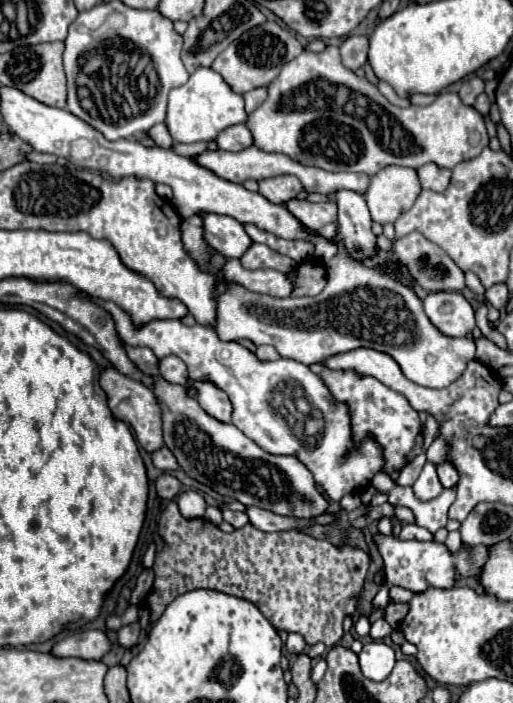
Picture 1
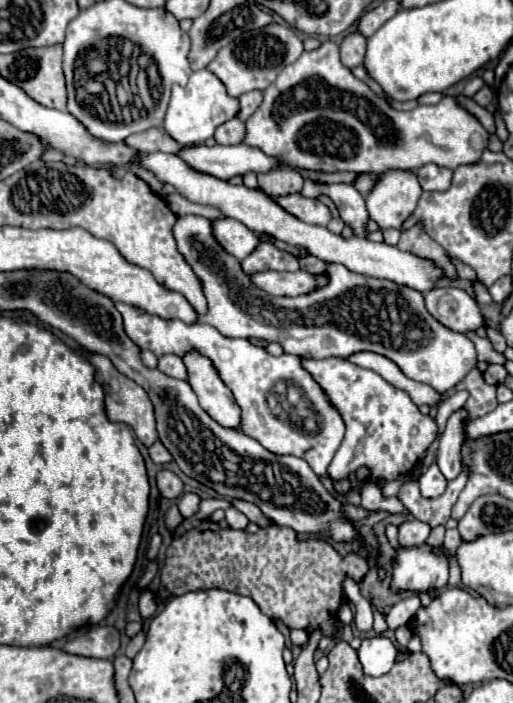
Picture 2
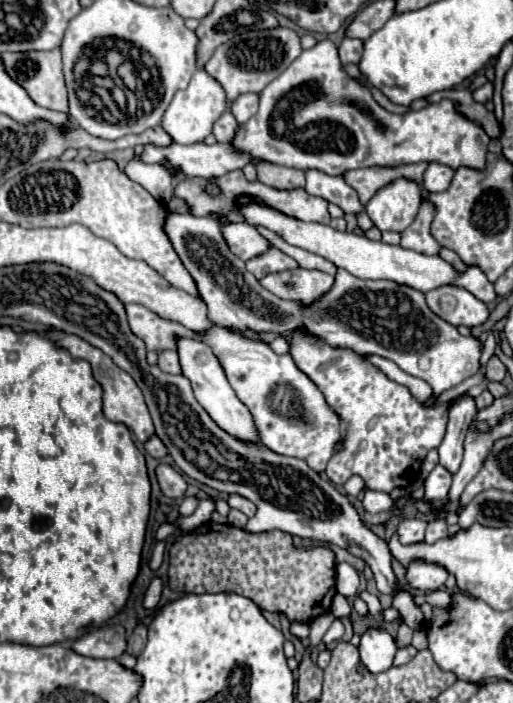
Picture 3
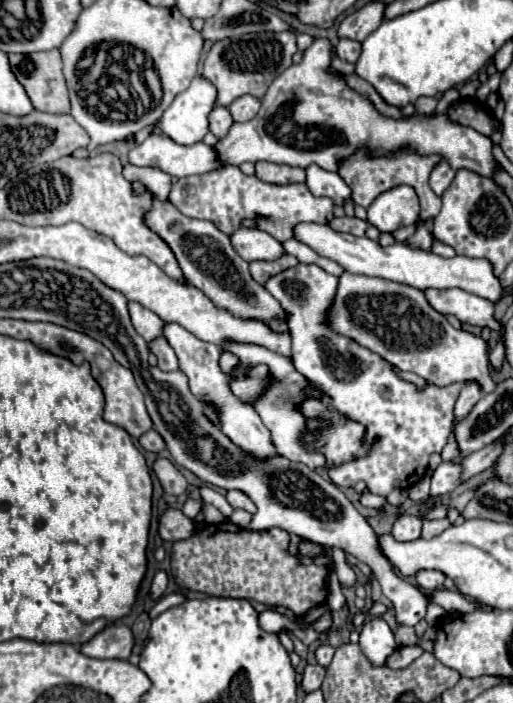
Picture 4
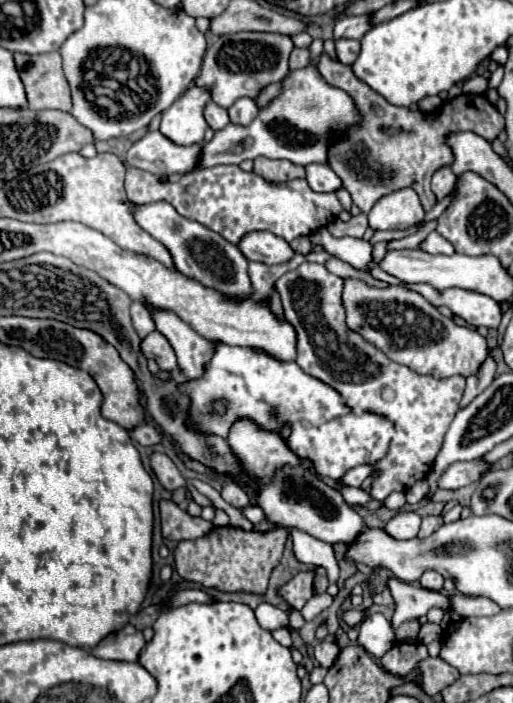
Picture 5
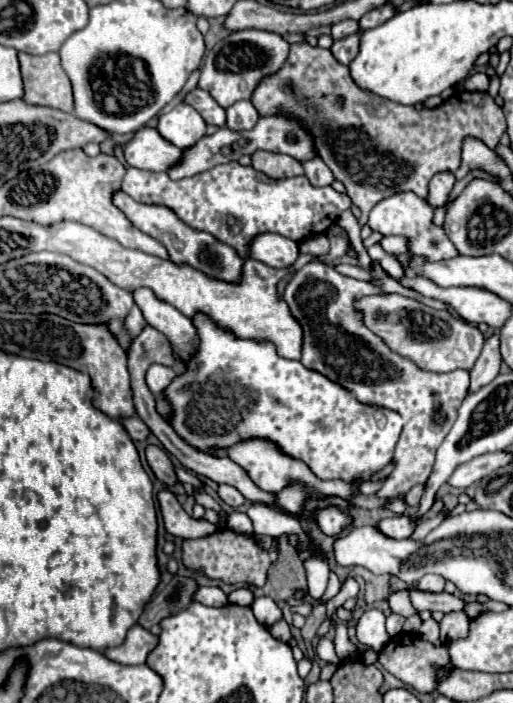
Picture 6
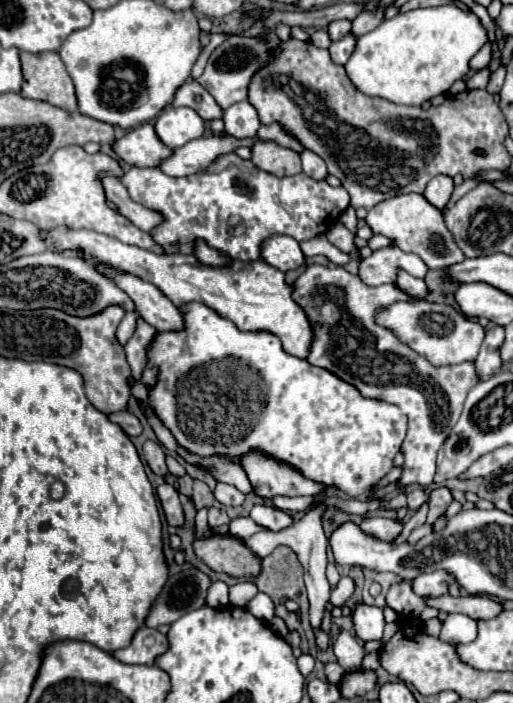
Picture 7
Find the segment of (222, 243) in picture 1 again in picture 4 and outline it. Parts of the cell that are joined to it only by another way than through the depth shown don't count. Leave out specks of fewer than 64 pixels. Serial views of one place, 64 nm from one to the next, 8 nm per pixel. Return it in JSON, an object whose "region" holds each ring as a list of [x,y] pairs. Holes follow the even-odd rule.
{"region":[[[238,228],[232,236],[230,242],[234,246],[234,250],[246,260],[246,262],[254,262],[254,260],[274,260],[278,256],[284,254],[282,244],[272,238],[268,232],[256,230],[256,228]]]}

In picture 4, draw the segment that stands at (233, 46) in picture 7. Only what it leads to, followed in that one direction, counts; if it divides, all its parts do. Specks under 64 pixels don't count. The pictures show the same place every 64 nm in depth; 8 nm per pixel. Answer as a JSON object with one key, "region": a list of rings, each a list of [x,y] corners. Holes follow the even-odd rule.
{"region":[[[258,32],[258,34],[244,34],[238,38],[226,38],[216,42],[206,60],[202,74],[218,88],[218,104],[228,106],[236,98],[244,94],[252,94],[256,98],[262,98],[268,84],[280,76],[290,64],[292,56],[298,52],[296,46],[296,34],[294,32]]]}

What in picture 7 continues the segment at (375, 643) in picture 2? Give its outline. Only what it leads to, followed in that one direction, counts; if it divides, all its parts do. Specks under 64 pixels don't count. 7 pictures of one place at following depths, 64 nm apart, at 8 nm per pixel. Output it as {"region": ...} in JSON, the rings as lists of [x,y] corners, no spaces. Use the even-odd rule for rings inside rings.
{"region":[[[360,604],[354,610],[354,628],[356,628],[356,636],[364,642],[382,640],[382,634],[384,634],[382,608]]]}

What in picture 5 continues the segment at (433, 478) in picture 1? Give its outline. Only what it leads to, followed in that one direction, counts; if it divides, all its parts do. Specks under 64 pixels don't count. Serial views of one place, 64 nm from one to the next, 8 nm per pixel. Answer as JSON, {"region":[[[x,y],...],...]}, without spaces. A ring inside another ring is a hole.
{"region":[[[482,460],[450,464],[448,466],[448,472],[444,472],[444,476],[440,476],[438,488],[440,490],[458,490],[458,488],[464,488],[464,486],[470,486],[470,484],[478,482],[480,476],[488,468],[490,468],[490,464],[486,464]]]}

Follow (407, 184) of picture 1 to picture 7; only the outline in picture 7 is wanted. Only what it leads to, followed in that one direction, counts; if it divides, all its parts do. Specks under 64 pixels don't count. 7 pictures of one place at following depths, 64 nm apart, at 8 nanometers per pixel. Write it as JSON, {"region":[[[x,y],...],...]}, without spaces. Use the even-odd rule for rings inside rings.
{"region":[[[400,194],[376,204],[368,212],[366,224],[372,228],[374,234],[392,238],[396,246],[400,246],[404,252],[420,256],[424,264],[432,270],[442,270],[464,260],[464,254],[452,240],[452,234],[448,232],[440,210],[434,208],[422,194]]]}

